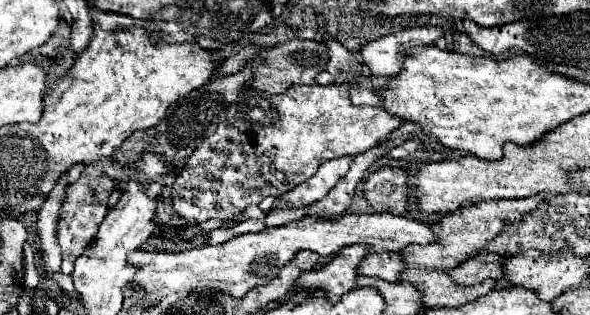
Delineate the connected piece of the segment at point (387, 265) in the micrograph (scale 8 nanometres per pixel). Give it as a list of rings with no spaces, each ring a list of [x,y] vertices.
[[[371,252],[363,262],[361,262],[361,274],[365,276],[379,276],[387,282],[397,282],[401,280],[401,272],[407,268],[401,252]]]

